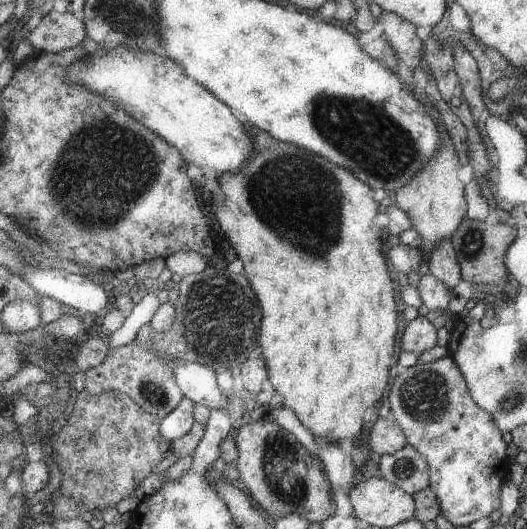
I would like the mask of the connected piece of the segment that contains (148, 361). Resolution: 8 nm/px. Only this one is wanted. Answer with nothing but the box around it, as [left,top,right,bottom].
[84,268,262,420]

